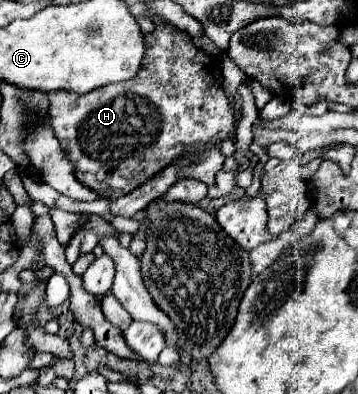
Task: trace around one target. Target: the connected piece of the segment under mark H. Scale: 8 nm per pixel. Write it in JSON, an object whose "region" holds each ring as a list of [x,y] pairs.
{"region":[[[157,22],[155,24],[155,32],[153,34],[147,34],[145,36],[147,40],[147,54],[143,58],[143,68],[139,70],[139,74],[127,82],[117,82],[117,84],[107,84],[107,86],[101,86],[89,94],[83,94],[83,96],[77,96],[73,92],[67,92],[67,90],[57,90],[57,92],[51,92],[51,106],[49,106],[49,120],[51,120],[51,128],[55,132],[55,136],[59,138],[61,146],[65,148],[67,156],[73,160],[75,164],[75,176],[77,180],[81,180],[85,186],[89,186],[91,190],[97,190],[101,192],[105,198],[119,198],[119,196],[125,196],[129,194],[131,190],[135,190],[137,186],[141,186],[145,180],[149,180],[153,174],[157,174],[159,170],[163,170],[167,164],[171,164],[177,156],[183,156],[183,154],[195,154],[199,152],[201,148],[205,146],[211,146],[211,144],[221,144],[221,140],[225,136],[233,136],[235,132],[235,126],[237,126],[237,118],[235,114],[231,112],[229,108],[229,98],[225,96],[223,92],[223,74],[221,74],[221,68],[219,68],[219,62],[209,56],[207,52],[203,52],[201,48],[197,48],[191,38],[187,36],[187,32],[183,30],[177,30],[175,26],[167,24],[167,22]]]}

